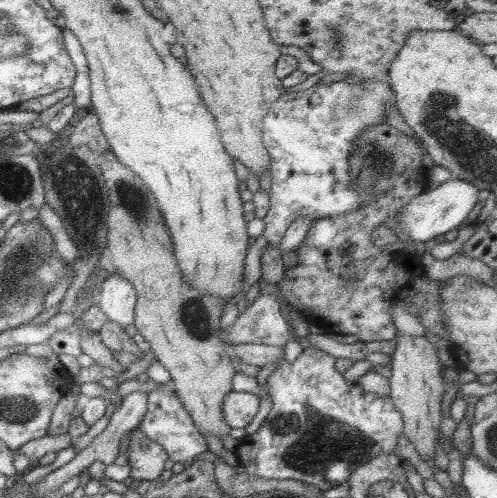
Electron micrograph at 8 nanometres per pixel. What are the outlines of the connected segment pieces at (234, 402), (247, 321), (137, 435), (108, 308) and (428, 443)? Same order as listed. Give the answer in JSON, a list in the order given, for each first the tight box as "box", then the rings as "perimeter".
[{"box":[222,391,260,428],"perimeter":[[[230,391],[222,403],[225,421],[232,428],[246,428],[259,411],[260,401],[259,395]]]},{"box":[220,294,292,346],"perimeter":[[[261,294],[255,301],[240,313],[238,320],[227,330],[220,332],[220,342],[225,345],[238,345],[245,343],[266,344],[269,346],[286,346],[292,339],[292,331],[284,316],[280,313],[280,305],[274,294]]]},{"box":[127,428,168,481],"perimeter":[[[140,428],[131,435],[130,450],[127,452],[131,476],[138,480],[153,481],[160,478],[168,460],[165,448],[150,440]]]},{"box":[97,273,137,327],"perimeter":[[[119,273],[105,278],[104,286],[97,291],[98,305],[110,321],[123,327],[134,322],[137,292],[134,286]]]},{"box":[390,333,446,459],"perimeter":[[[398,333],[396,350],[391,356],[392,377],[390,397],[404,421],[403,433],[414,444],[423,459],[434,456],[436,442],[440,438],[442,422],[442,396],[446,393],[442,376],[442,362],[438,359],[437,350],[425,336],[408,336]]]}]

